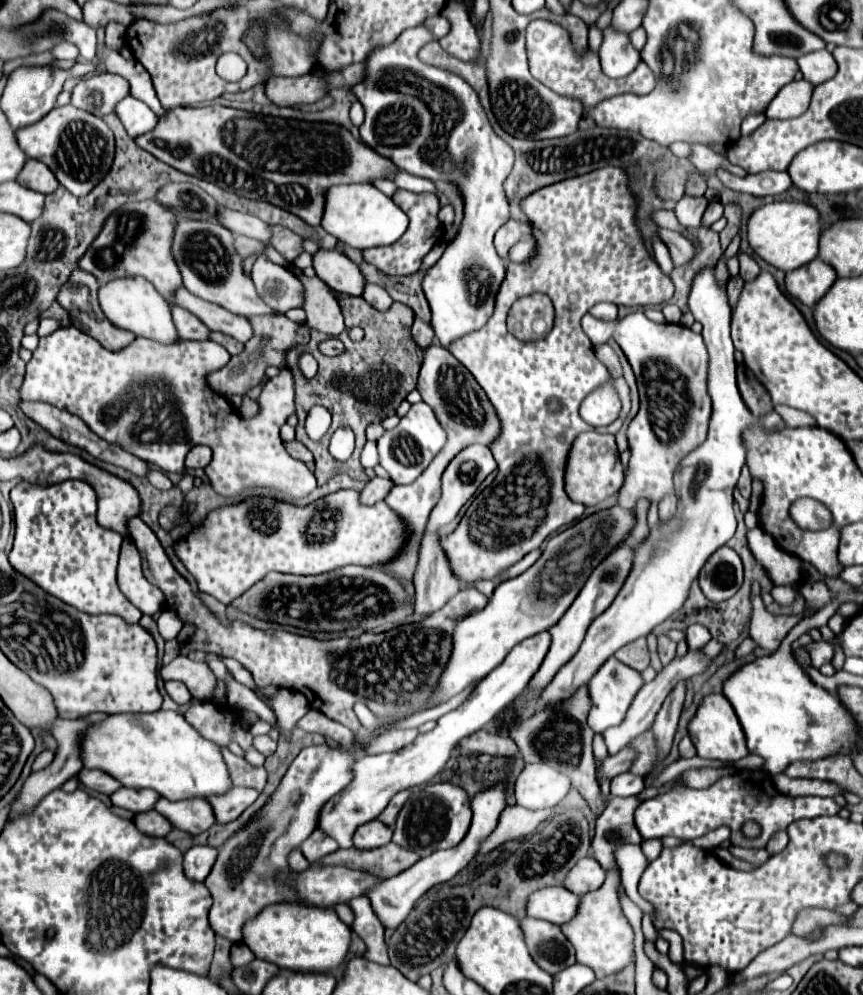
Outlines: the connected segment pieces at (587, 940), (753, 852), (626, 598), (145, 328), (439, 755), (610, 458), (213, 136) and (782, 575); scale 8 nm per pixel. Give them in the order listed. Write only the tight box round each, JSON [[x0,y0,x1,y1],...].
[[562,867,634,979],[728,845,770,867],[544,267,784,703],[98,277,180,345],[318,631,552,849],[566,431,624,507],[136,105,398,227],[748,527,800,585]]

